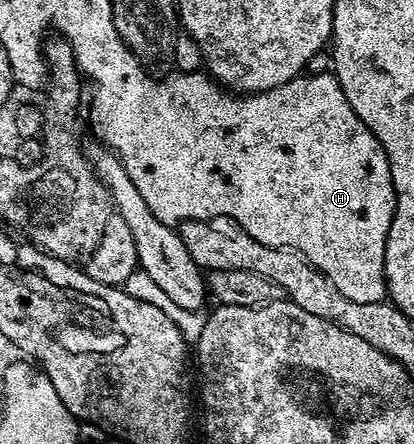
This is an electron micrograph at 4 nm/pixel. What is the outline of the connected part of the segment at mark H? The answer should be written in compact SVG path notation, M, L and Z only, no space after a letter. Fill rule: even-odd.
M194 71L192 80L176 80L176 92L172 92L172 96L176 96L172 104L156 104L156 108L160 108L164 116L148 116L148 104L140 104L140 108L124 108L120 116L112 116L112 112L108 112L108 124L116 124L116 128L112 128L112 132L108 132L108 128L102 130L108 136L108 140L112 140L110 150L116 152L123 162L123 168L129 174L130 180L138 187L138 194L142 194L146 206L150 207L150 212L160 222L174 226L186 220L211 220L227 216L229 220L241 224L246 234L258 238L258 242L266 246L290 248L299 252L317 270L325 272L330 282L334 282L334 286L338 286L338 290L342 290L342 294L346 294L346 298L351 298L353 302L378 302L385 299L384 255L390 222L396 209L396 191L392 185L388 159L378 138L374 137L370 140L368 136L371 131L367 129L362 130L366 140L350 140L350 136L354 136L354 132L360 130L364 123L362 118L358 118L358 114L354 114L350 102L342 98L342 86L336 75L331 71L301 74L290 82L282 86L274 86L265 92L225 94L221 85L211 76Z

